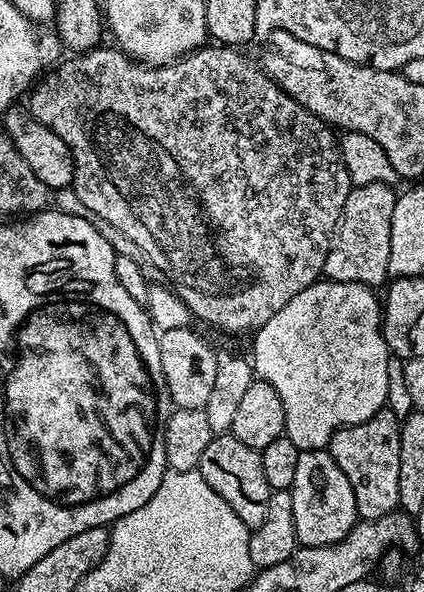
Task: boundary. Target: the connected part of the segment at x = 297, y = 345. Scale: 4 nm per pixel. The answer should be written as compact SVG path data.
M322 277L319 278L317 283L308 285L308 289L296 293L296 297L292 297L292 301L288 301L288 305L284 305L284 309L280 309L280 313L276 313L276 317L268 317L268 321L264 321L261 329L253 332L254 355L252 354L252 362L255 376L261 382L272 385L272 389L276 389L276 393L280 395L280 405L284 405L284 425L286 426L284 435L285 438L292 441L292 445L298 447L299 452L321 451L329 448L330 438L341 427L367 423L376 412L387 406L386 398L390 395L390 362L392 362L392 356L382 336L383 304L380 302L379 296L377 299L374 295L377 295L375 288L366 287L363 283L349 283L348 281L336 281Z

